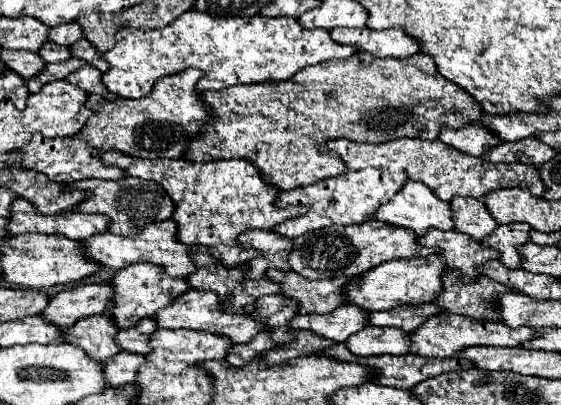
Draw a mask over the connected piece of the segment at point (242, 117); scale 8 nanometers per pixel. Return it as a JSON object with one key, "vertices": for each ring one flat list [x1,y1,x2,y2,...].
{"vertices":[[354,53,348,59,332,59,298,71,286,81,262,81,250,85,234,85,230,89,200,93,204,109,210,109,216,119,204,125,196,137,192,137,184,159,206,163,216,159,246,159,256,165,262,179,276,189,294,189,310,183,318,183,326,177,344,173,344,165,336,153,326,149,328,139,350,139,358,143,384,143,398,137,436,139,442,123,460,129,472,121,478,121,480,105,466,95,466,91,448,79,442,79,434,61,426,55,414,55,406,59,394,57,370,57,370,53]]}

